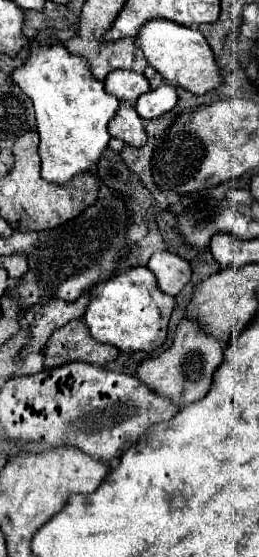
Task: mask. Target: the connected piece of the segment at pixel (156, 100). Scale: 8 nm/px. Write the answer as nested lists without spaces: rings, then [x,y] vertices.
[[[163,84],[157,90],[151,90],[151,92],[143,94],[137,100],[135,110],[143,120],[151,120],[151,118],[159,118],[159,116],[171,112],[175,108],[175,104],[177,104],[175,86]]]

